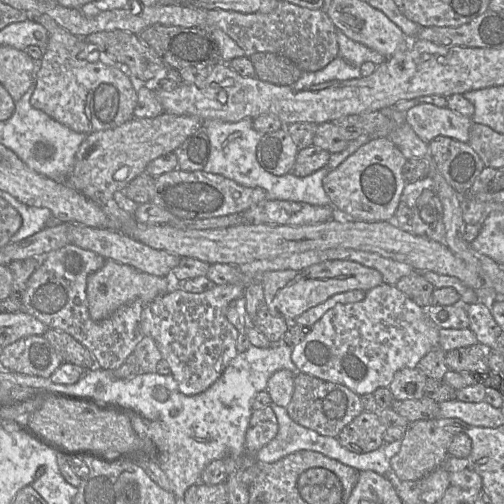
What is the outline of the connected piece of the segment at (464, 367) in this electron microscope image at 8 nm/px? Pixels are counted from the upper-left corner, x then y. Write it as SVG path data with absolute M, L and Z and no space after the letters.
M480 343L446 352L445 362L449 370L475 373L488 370L488 349Z

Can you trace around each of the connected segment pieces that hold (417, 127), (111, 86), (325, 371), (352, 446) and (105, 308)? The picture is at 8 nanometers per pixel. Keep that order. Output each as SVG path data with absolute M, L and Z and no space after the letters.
M426 103L410 108L403 115L403 120L422 141L428 144L439 136L468 143L469 131L473 124L471 118L447 107L440 108Z
M29 16L45 27L49 42L35 75L30 98L33 108L41 110L55 121L85 135L114 129L134 117L137 105L137 83L120 66L98 61L97 47L62 28L50 16Z
M382 283L366 292L363 300L354 303L337 304L325 312L325 314L311 327L308 335L292 348L291 359L298 371L324 381L344 385L359 396L373 394L377 388L389 388L394 375L403 368L416 368L419 361L433 348L439 347L439 330L426 313L426 309L417 305L407 295L401 292L395 285Z
M363 411L338 435L340 444L355 453L368 453L383 443L387 427L381 423L378 412Z
M106 260L104 265L87 278L87 302L90 317L95 321L108 318L118 308L141 301L148 304L173 289L173 281L168 277L158 277L140 272L131 266Z

